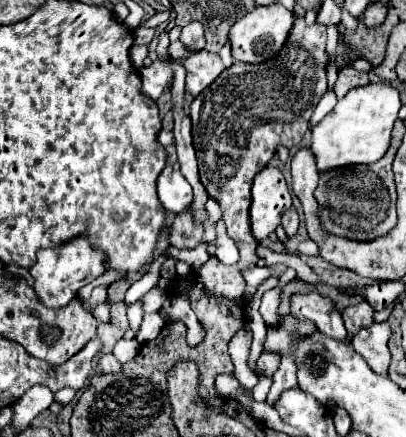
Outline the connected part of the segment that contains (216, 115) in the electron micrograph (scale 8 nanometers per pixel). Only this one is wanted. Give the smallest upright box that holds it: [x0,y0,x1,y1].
[190,16,328,300]

